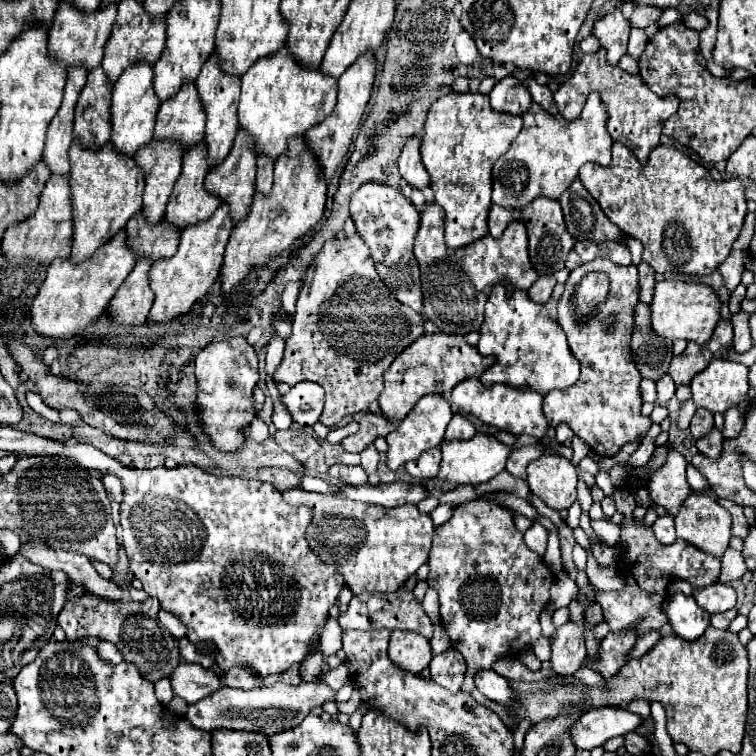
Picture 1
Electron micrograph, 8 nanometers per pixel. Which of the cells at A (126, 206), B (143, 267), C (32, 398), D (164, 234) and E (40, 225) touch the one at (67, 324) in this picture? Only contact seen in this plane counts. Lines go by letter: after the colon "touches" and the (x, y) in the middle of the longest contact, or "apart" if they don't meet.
A: touches (97, 249)
B: touches (121, 283)
C: apart
D: touches (129, 246)
E: touches (59, 258)

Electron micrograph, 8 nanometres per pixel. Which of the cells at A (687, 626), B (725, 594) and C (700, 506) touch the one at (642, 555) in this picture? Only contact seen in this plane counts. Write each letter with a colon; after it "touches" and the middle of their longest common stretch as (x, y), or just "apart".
A: touches (664, 610)
B: touches (706, 586)
C: touches (698, 548)

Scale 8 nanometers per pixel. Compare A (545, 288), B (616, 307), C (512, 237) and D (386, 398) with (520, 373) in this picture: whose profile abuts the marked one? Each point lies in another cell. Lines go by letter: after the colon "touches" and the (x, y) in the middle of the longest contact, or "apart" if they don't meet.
A: touches (532, 299)
B: touches (572, 355)
C: touches (490, 292)
D: touches (485, 355)

